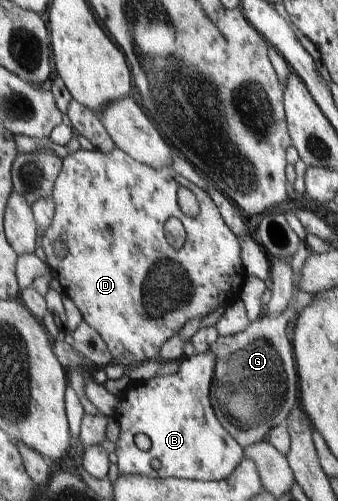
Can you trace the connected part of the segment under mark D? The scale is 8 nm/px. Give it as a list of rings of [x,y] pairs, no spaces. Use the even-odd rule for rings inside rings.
[[[114,147],[114,151],[108,153],[105,150],[93,149],[92,151],[78,151],[71,153],[63,159],[64,165],[62,172],[58,175],[57,185],[54,185],[53,199],[56,203],[56,216],[53,225],[48,229],[41,239],[41,249],[44,250],[44,257],[55,277],[64,287],[66,295],[70,297],[76,305],[83,320],[91,327],[94,327],[100,333],[106,345],[109,346],[110,352],[113,354],[115,363],[121,362],[124,357],[128,357],[132,361],[133,366],[140,365],[144,361],[154,361],[160,357],[162,345],[169,341],[178,331],[184,327],[184,323],[190,319],[205,317],[214,311],[218,311],[216,307],[220,305],[229,305],[232,301],[239,297],[240,289],[244,285],[246,273],[242,266],[241,243],[233,230],[225,223],[222,213],[218,210],[218,205],[214,199],[202,187],[198,187],[196,183],[188,180],[184,175],[173,171],[172,168],[156,169],[151,165],[146,165],[130,157],[126,151],[122,151],[120,147]],[[178,187],[188,187],[198,195],[198,201],[202,205],[202,211],[198,217],[188,217],[182,213],[180,205],[178,205]],[[170,217],[175,217],[182,223],[187,233],[185,244],[180,249],[174,249],[164,233],[164,225]],[[61,241],[65,244],[66,250],[63,257],[59,257],[54,250],[54,243]]]

